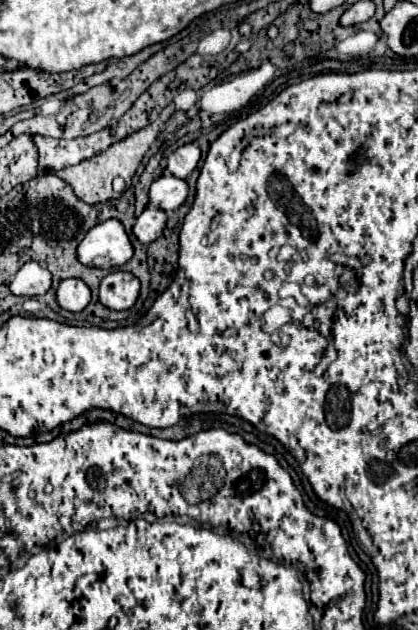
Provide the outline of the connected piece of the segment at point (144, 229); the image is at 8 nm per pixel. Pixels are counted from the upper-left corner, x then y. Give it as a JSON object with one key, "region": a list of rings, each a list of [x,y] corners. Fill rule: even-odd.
{"region":[[[148,205],[148,207],[144,209],[144,213],[136,219],[134,235],[136,235],[136,239],[138,239],[140,243],[148,245],[148,243],[156,241],[156,239],[162,235],[164,227],[166,227],[166,213],[160,211],[158,207]]]}

